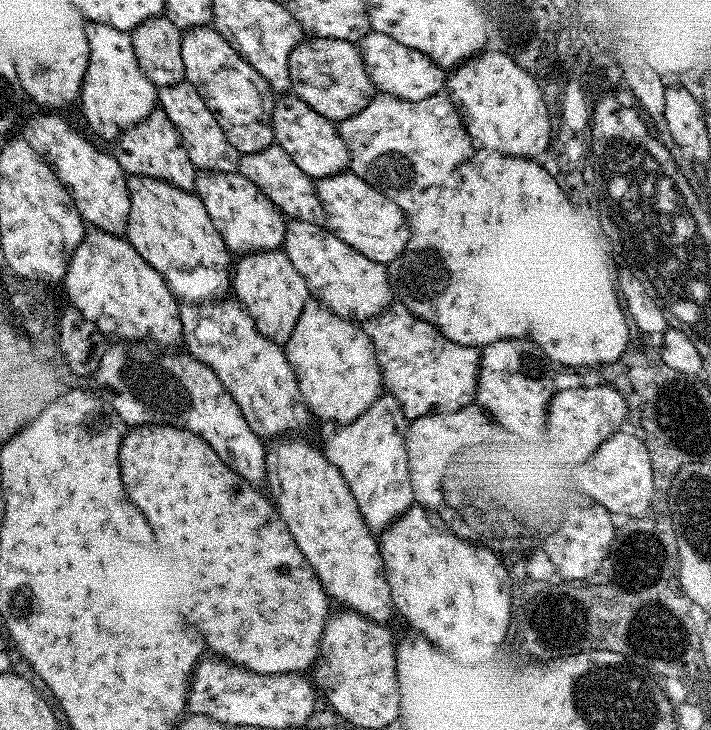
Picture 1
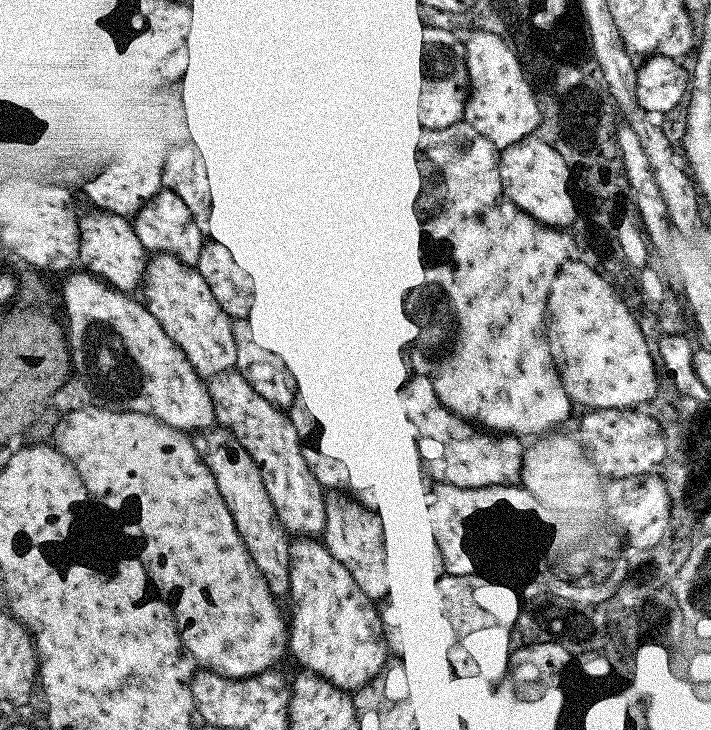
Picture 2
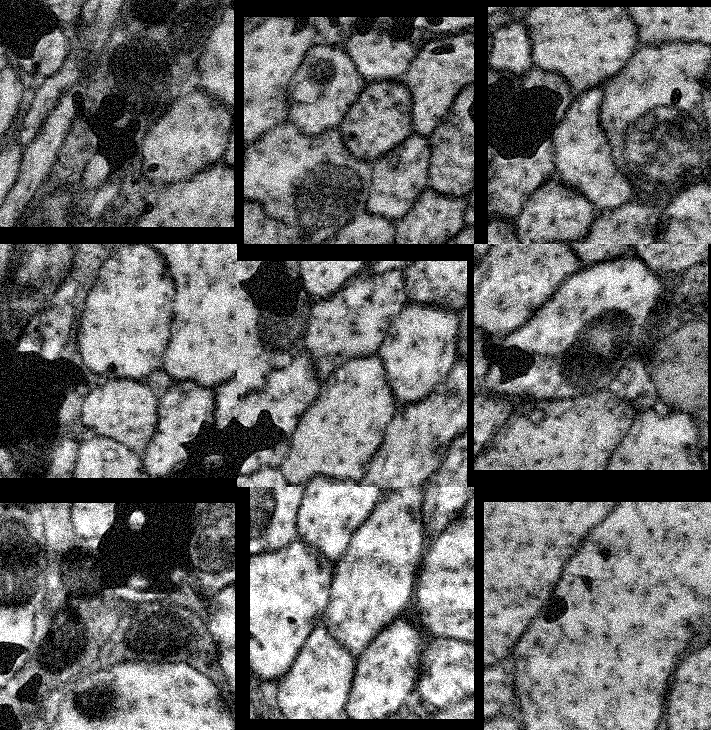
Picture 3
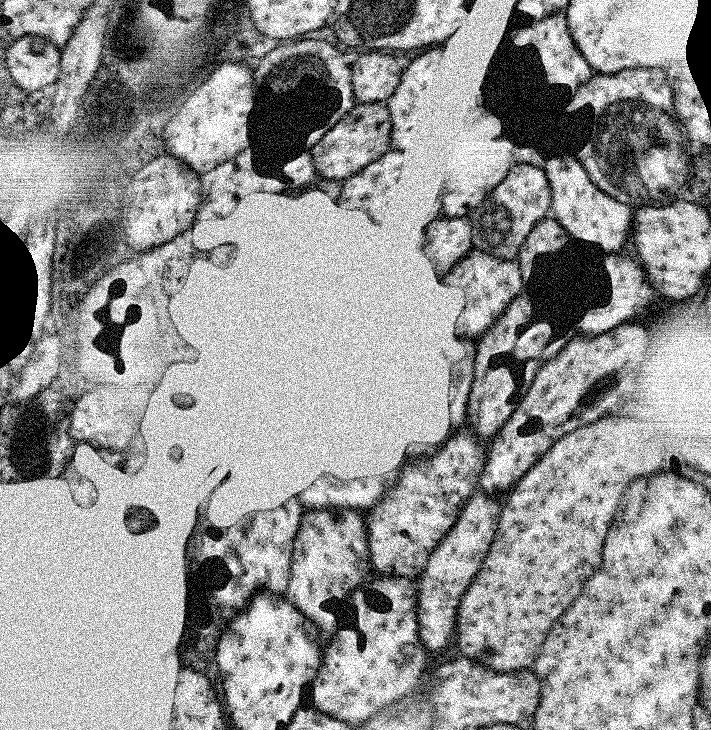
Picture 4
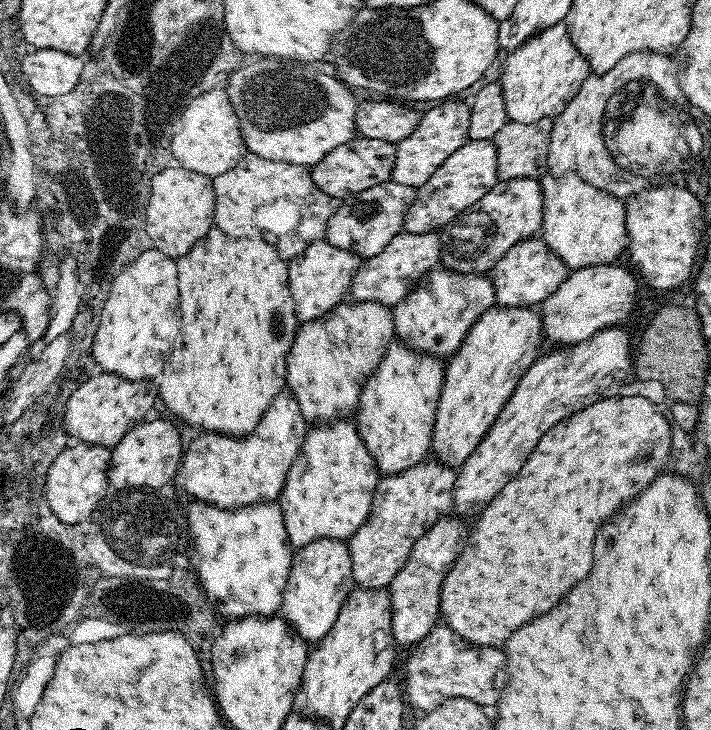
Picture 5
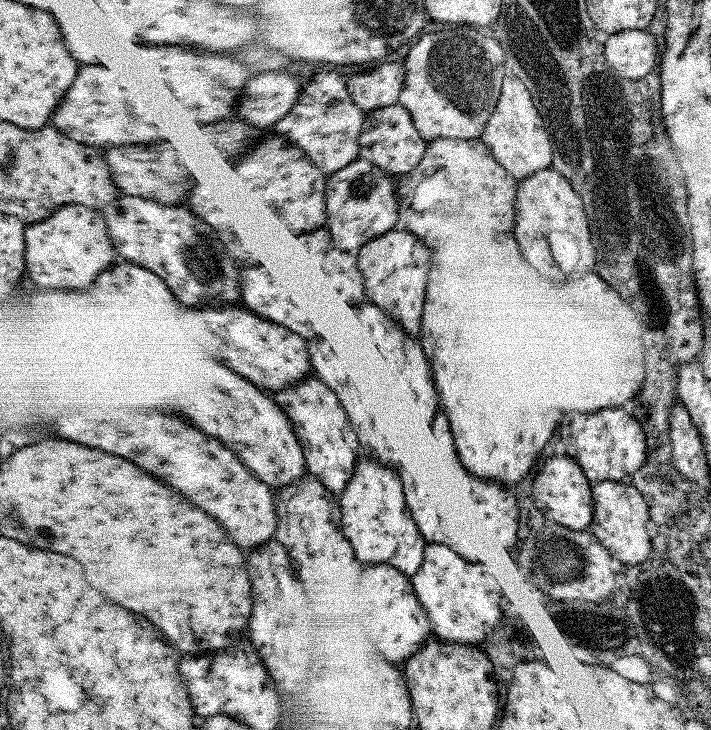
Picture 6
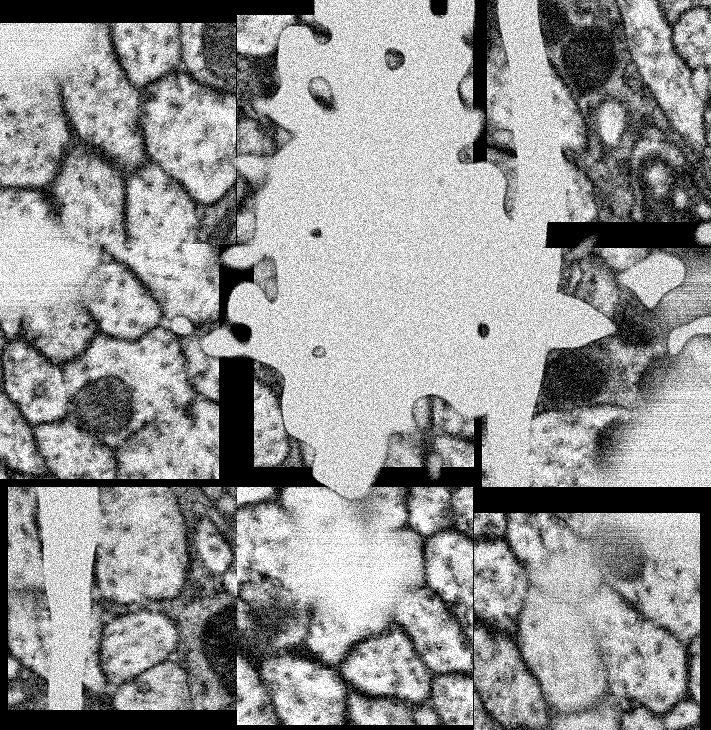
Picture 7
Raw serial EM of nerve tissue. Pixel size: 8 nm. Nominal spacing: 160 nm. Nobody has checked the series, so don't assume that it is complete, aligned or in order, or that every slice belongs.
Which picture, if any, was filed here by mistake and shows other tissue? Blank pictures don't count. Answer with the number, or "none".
none

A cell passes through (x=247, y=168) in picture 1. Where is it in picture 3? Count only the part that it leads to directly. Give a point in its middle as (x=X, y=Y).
(x=433, y=219)

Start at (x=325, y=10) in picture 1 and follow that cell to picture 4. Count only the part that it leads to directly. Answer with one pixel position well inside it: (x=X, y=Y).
(x=375, y=78)

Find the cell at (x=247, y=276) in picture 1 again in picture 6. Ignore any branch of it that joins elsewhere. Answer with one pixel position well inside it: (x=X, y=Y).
(x=331, y=447)

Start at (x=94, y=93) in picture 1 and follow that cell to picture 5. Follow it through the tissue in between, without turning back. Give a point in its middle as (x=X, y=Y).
(x=584, y=226)

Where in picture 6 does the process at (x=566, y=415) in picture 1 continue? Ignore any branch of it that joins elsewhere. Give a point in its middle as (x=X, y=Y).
(x=608, y=446)

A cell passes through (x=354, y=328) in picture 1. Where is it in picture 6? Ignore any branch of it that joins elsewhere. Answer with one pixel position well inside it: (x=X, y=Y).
(x=375, y=515)

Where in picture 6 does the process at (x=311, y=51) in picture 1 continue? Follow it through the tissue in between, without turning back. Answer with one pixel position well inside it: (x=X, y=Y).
(x=387, y=136)

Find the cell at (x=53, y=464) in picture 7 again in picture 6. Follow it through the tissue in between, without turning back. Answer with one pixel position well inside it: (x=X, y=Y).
(x=395, y=268)

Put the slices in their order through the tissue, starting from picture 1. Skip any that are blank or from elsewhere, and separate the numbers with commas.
1, 7, 3, 2, 4, 5, 6

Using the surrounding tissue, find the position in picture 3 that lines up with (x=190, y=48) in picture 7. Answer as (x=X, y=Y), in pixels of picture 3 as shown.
(x=289, y=500)

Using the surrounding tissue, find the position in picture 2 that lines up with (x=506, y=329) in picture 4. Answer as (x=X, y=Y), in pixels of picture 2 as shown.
(x=210, y=322)

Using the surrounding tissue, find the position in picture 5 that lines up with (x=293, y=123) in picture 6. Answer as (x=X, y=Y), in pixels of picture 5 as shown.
(x=458, y=152)

